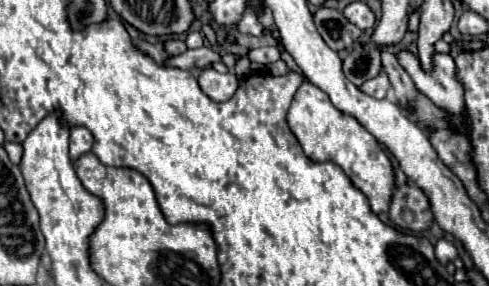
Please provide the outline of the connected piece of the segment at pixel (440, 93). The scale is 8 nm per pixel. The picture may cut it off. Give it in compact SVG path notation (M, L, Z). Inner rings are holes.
M400 48L396 52L398 62L402 64L402 68L410 74L410 78L414 80L414 86L428 96L438 108L450 112L450 114L460 114L464 108L464 90L462 86L456 82L456 64L452 60L450 54L434 54L434 68L430 72L426 72L426 68L422 68L422 64L418 64L418 54Z

